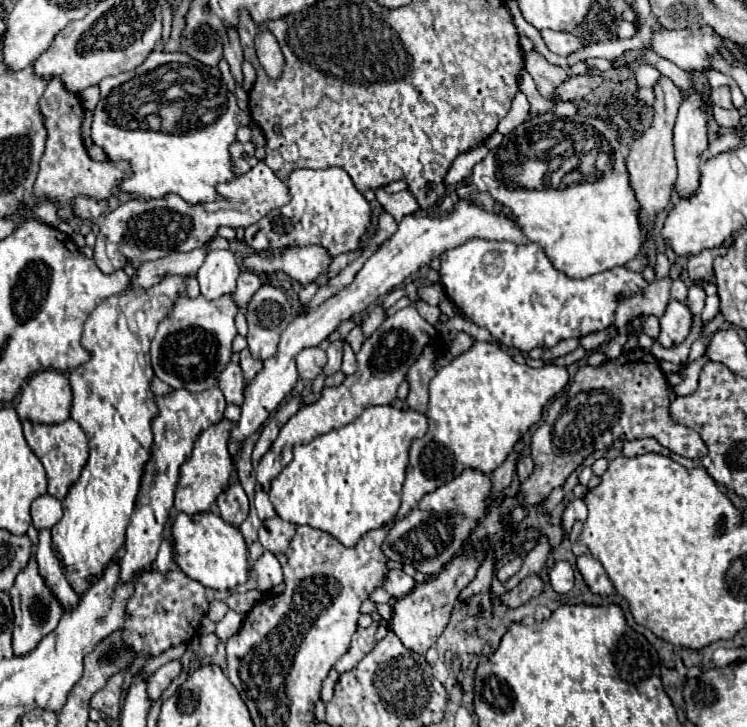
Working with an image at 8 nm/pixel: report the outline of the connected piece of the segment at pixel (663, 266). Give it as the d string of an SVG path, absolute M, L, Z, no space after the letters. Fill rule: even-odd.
M657 252L656 263L654 266L654 271L657 279L662 279L663 277L669 276L670 273L670 263L665 253Z

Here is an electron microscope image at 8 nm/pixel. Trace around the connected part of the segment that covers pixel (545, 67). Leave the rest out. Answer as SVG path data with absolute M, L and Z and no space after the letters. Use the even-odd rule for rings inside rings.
M537 51L525 55L525 69L531 69L531 77L537 85L537 91L545 99L553 99L555 87L565 81L565 69L547 63Z

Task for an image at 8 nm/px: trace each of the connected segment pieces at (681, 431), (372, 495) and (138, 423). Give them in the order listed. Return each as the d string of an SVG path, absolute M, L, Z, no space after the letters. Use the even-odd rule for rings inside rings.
M635 349L635 351L627 351L623 353L619 359L613 361L605 361L601 367L581 367L577 371L577 375L573 377L573 383L555 397L555 401L551 403L549 411L547 411L547 419L545 423L533 433L531 437L531 455L535 461L535 471L533 475L521 483L519 487L519 495L525 497L525 503L517 503L505 517L505 525L509 533L509 529L517 523L521 523L527 513L529 507L541 503L553 489L561 487L565 483L565 479L583 463L585 457L589 457L593 451L597 449L609 449L613 441L621 439L621 441L631 441L631 439L645 439L645 437L653 437L657 439L663 447L667 447L669 451L681 455L681 457L689 457L689 459L699 459L707 455L707 447L701 439L701 435L689 427L683 427L679 423L675 423L669 415L669 405L671 405L671 387L667 383L665 373L661 371L657 359L643 351L643 349Z
M391 405L367 407L353 423L315 437L311 443L293 447L293 461L273 479L269 499L275 513L295 525L311 525L333 535L345 547L353 547L361 535L379 529L393 521L401 505L401 487L409 463L411 441L427 433L429 419L411 409L397 409Z
M165 275L157 285L151 289L125 289L115 297L105 299L85 321L83 325L83 337L81 345L91 353L89 363L77 367L71 375L71 389L73 389L73 407L71 407L71 419L79 423L79 427L85 431L89 439L89 461L77 479L69 493L63 499L63 517L61 521L51 529L53 535L53 547L57 551L57 557L61 559L69 581L73 583L73 589L77 593L89 589L89 581L101 575L101 571L111 563L117 549L125 545L125 529L129 525L135 499L141 485L141 475L145 469L145 463L151 459L151 447L153 447L153 431L151 421L157 417L157 401L151 391L151 381L155 377L149 357L149 347L153 341L153 335L157 331L157 325L167 319L175 307L175 303L181 297L195 299L199 297L199 283L195 277L181 277L181 275Z

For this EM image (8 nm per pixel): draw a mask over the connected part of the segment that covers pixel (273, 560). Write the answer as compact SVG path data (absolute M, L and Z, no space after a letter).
M265 551L251 567L251 573L257 581L257 589L261 593L265 591L271 591L273 587L281 585L283 583L283 573L281 573L281 565L277 561L277 557L269 551Z

